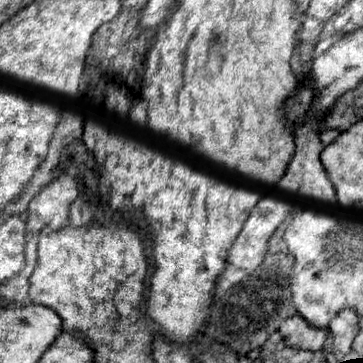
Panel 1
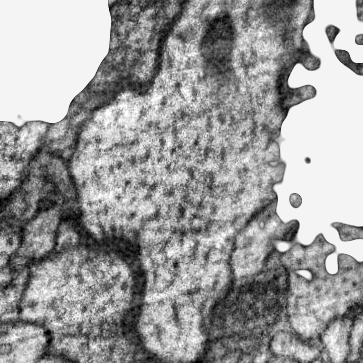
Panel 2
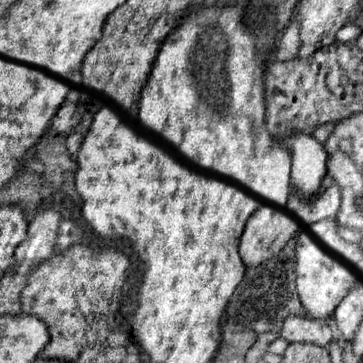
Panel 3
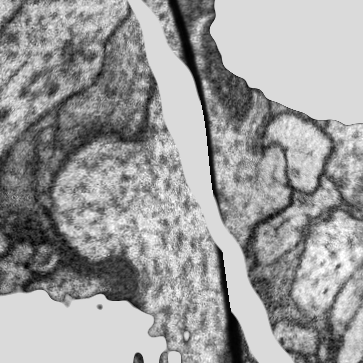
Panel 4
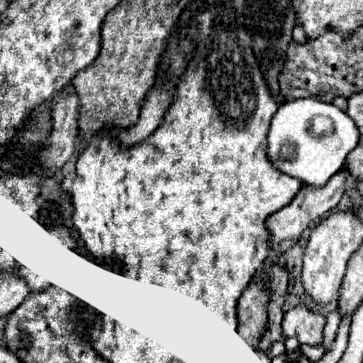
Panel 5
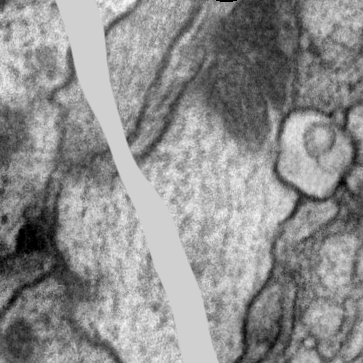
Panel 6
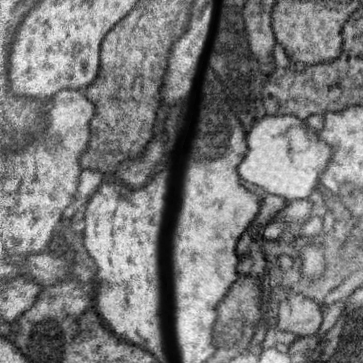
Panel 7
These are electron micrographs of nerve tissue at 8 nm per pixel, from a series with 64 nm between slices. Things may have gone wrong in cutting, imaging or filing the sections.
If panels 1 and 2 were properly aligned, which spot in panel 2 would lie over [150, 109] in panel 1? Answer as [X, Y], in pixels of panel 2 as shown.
[165, 80]

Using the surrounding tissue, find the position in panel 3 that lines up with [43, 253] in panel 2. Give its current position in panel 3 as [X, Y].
[49, 244]

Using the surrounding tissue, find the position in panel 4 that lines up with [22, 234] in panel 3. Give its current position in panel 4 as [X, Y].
[1, 252]

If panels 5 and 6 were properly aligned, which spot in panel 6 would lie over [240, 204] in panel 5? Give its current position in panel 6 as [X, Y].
[245, 218]

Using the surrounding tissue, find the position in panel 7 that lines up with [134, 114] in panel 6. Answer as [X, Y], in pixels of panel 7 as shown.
[147, 121]

